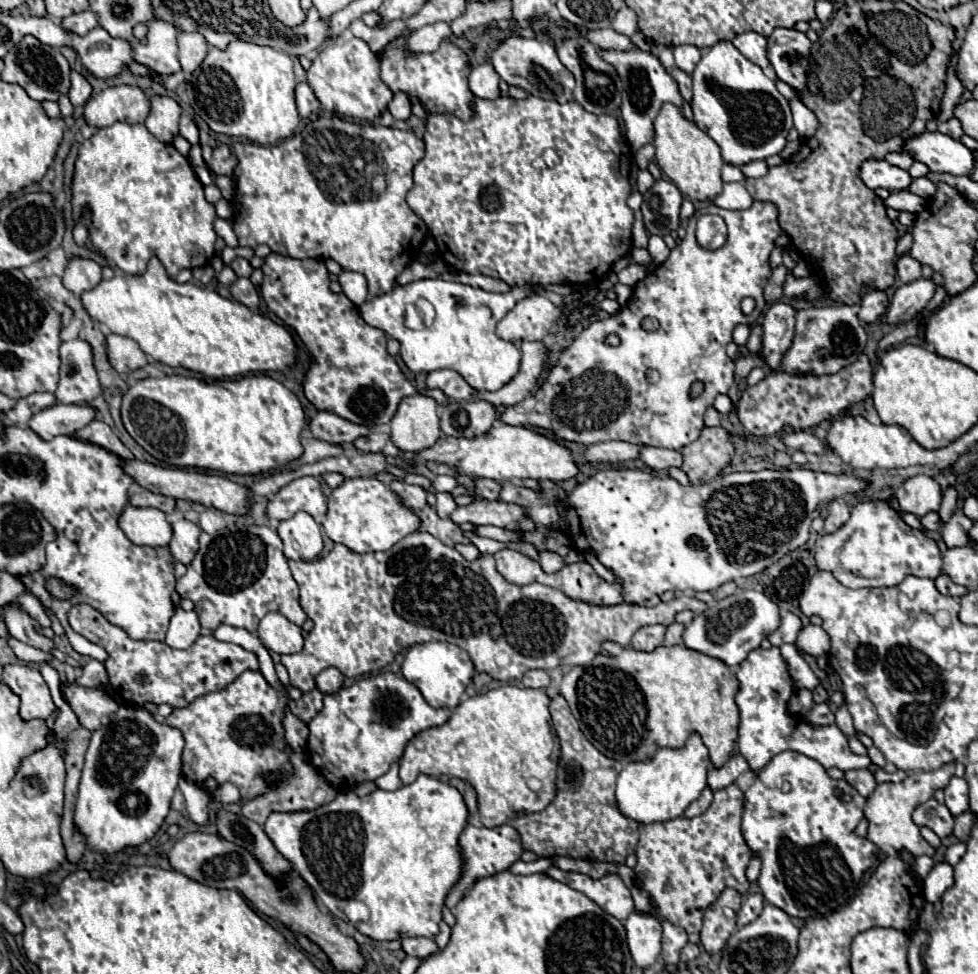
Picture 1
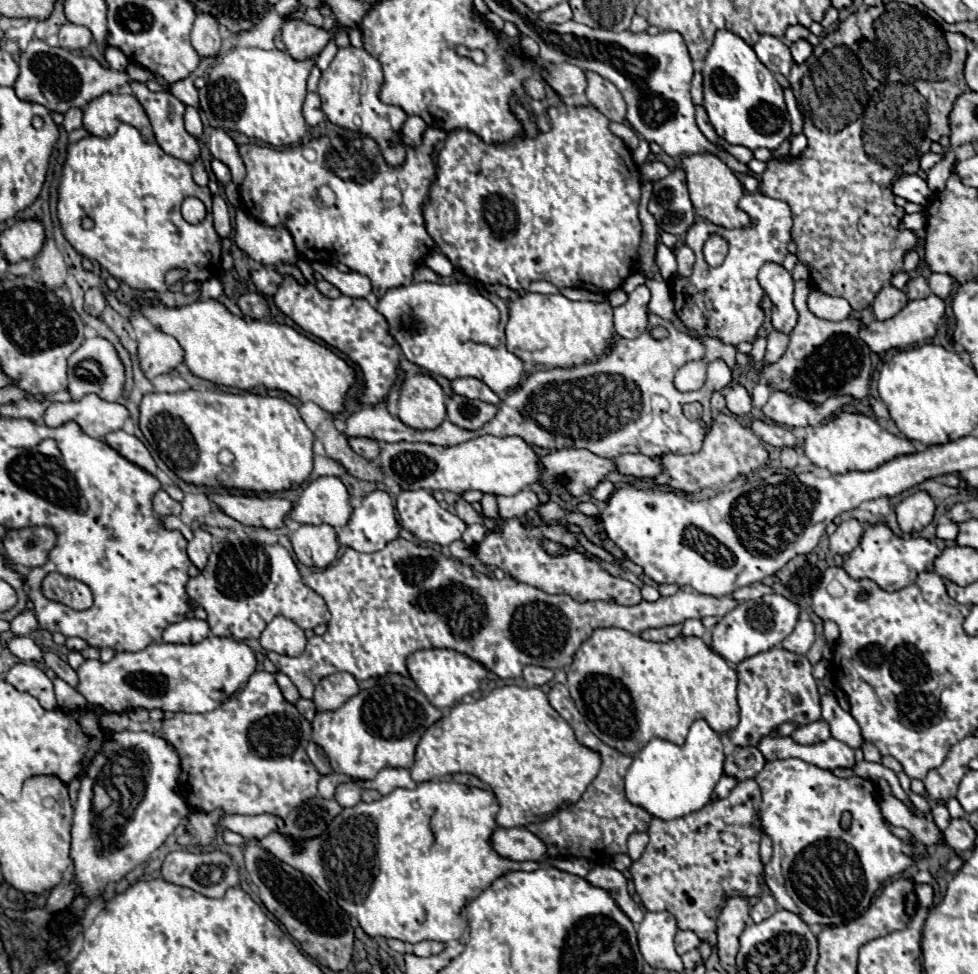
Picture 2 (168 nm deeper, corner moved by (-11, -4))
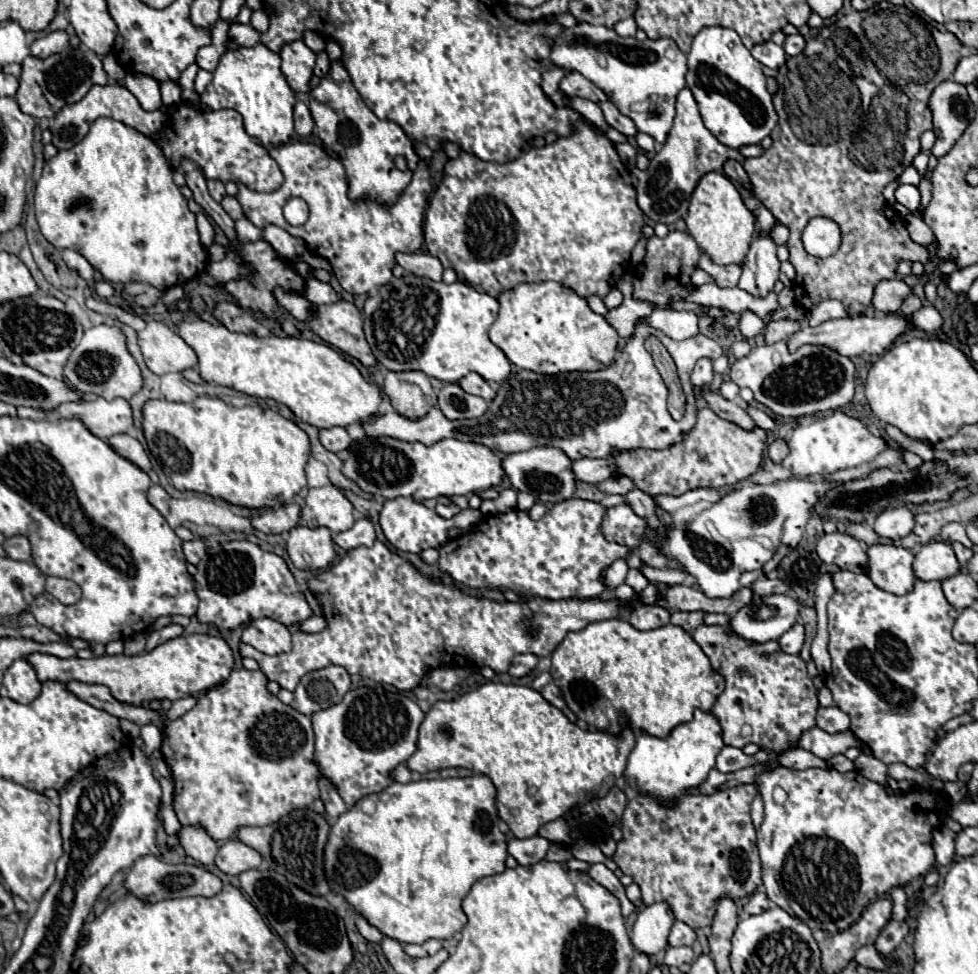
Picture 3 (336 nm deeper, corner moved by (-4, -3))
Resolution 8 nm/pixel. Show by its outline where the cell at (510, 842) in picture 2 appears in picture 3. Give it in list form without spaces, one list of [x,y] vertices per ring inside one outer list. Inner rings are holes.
[[[539,835],[527,837],[527,839],[517,839],[517,837],[507,839],[507,851],[517,859],[519,865],[535,865],[543,861],[547,847],[549,847],[549,841]]]

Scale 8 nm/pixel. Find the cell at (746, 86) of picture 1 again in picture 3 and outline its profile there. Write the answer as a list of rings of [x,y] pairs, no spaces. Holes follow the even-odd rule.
[[[725,27],[701,29],[693,39],[691,51],[687,53],[687,65],[689,65],[687,87],[691,89],[691,93],[699,105],[699,113],[703,117],[703,123],[723,145],[727,145],[731,149],[741,149],[745,145],[761,143],[765,137],[771,135],[779,117],[777,117],[775,107],[771,103],[771,95],[767,93],[767,87],[765,87],[767,77],[763,75],[763,69],[761,69],[763,65],[753,59],[753,55],[741,43],[739,35],[733,29],[725,29]]]

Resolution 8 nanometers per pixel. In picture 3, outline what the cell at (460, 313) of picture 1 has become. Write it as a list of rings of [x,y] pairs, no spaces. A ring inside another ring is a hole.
[[[413,273],[391,279],[391,283],[369,297],[363,307],[367,341],[383,367],[389,371],[417,369],[447,383],[457,383],[471,371],[489,383],[501,383],[509,377],[509,359],[487,335],[497,313],[499,303],[487,293],[479,293],[461,281],[445,285],[443,281],[435,283]]]

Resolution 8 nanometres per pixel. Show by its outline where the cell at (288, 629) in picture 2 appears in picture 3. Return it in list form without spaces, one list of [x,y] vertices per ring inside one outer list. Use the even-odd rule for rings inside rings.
[[[269,617],[249,621],[243,627],[241,641],[253,645],[257,651],[267,655],[281,655],[293,649],[291,631],[283,623]]]

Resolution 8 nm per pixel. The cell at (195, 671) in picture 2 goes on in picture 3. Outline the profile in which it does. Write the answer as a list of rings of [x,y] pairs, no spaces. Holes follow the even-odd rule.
[[[183,635],[157,645],[153,651],[141,655],[101,655],[91,659],[59,659],[45,653],[31,653],[27,661],[35,667],[39,681],[83,681],[109,687],[111,695],[129,705],[141,705],[143,701],[177,701],[183,697],[203,697],[209,689],[223,685],[235,665],[235,655],[223,637],[215,635]]]

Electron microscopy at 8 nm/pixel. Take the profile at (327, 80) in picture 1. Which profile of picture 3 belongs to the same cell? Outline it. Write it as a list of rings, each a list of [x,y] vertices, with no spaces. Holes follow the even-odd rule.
[[[331,61],[331,69],[325,81],[319,81],[315,89],[309,93],[309,111],[315,119],[319,137],[333,153],[341,159],[349,177],[349,197],[371,197],[381,203],[393,203],[397,195],[409,185],[413,167],[419,157],[413,151],[413,141],[405,135],[405,131],[389,119],[379,119],[369,111],[363,103],[359,91],[353,87],[347,69],[341,61]],[[403,155],[409,163],[407,171],[397,171],[393,159]]]

